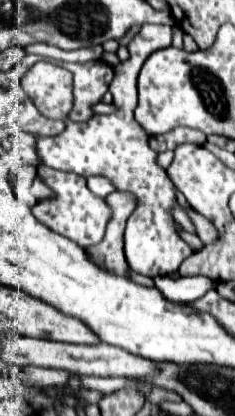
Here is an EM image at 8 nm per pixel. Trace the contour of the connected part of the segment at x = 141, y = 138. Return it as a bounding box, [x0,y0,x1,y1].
[37,24,193,278]

